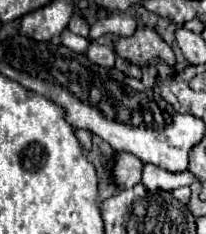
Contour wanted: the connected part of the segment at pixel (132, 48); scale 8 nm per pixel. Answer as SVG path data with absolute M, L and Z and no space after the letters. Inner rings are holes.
M138 25L134 35L114 41L114 51L122 59L128 59L140 67L154 57L160 57L168 65L174 65L174 53L166 45L166 41L154 29L148 29L144 25Z

